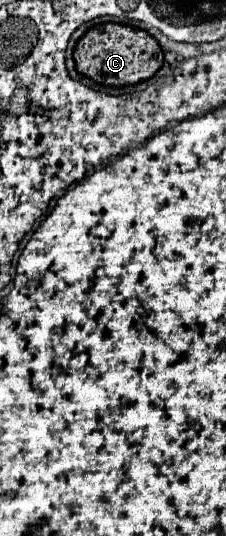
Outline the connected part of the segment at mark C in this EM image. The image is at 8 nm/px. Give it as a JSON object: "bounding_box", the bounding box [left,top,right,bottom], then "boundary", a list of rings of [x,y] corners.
{"bounding_box":[74,22,164,86],"boundary":[[[106,22],[106,24],[92,26],[78,40],[76,50],[74,50],[74,60],[76,60],[78,72],[88,76],[96,84],[130,86],[130,84],[138,84],[138,82],[152,78],[164,62],[164,52],[158,40],[150,36],[146,30]]]}

